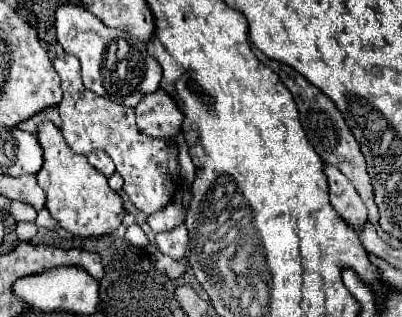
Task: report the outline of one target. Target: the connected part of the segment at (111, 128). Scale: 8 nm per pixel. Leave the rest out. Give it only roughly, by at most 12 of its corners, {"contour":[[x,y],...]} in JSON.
{"contour":[[53,58],[61,132],[105,150],[145,214],[179,188],[175,142],[141,134],[133,108],[85,90],[79,60]]}

